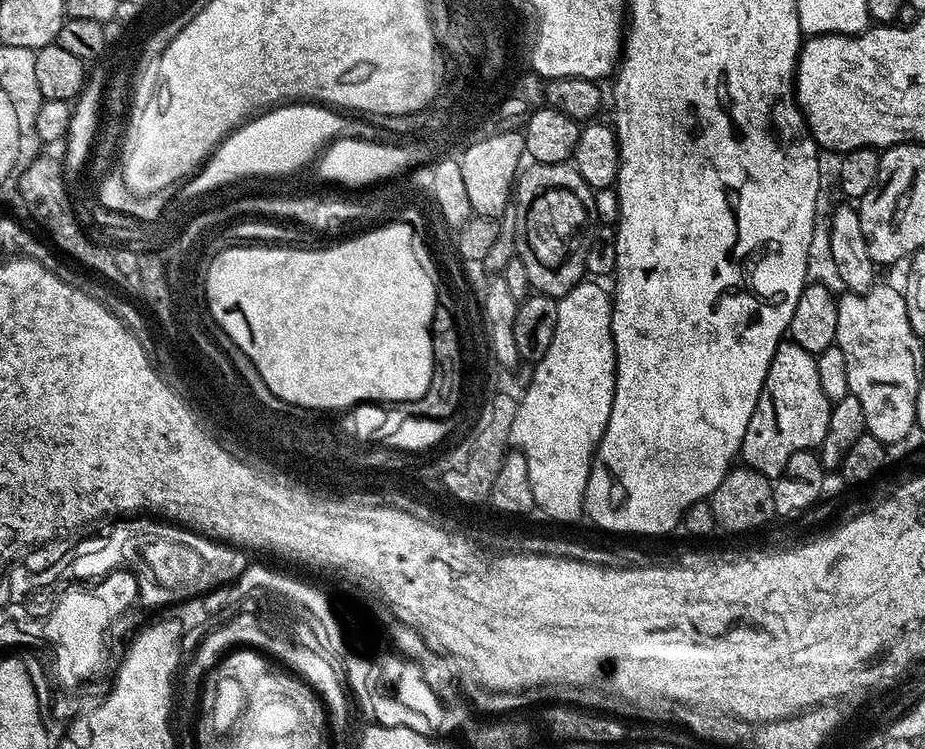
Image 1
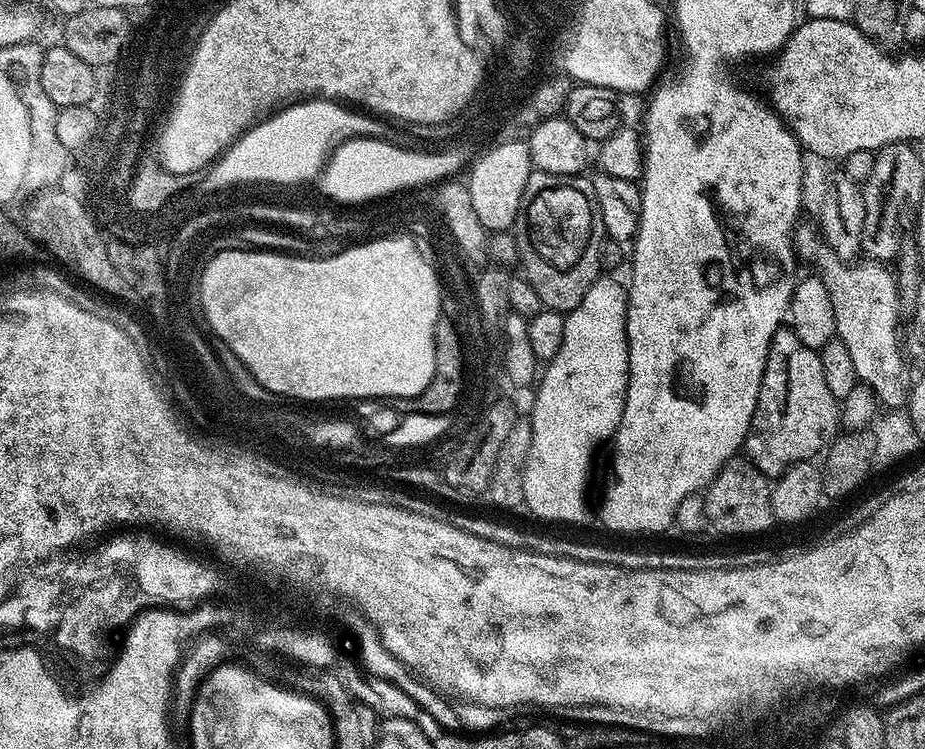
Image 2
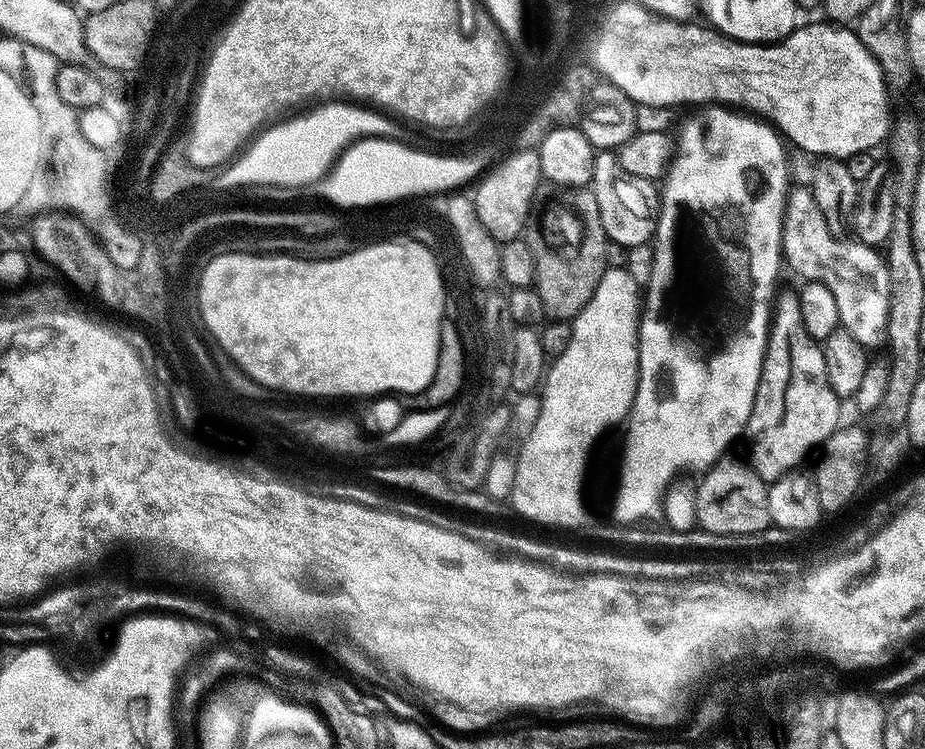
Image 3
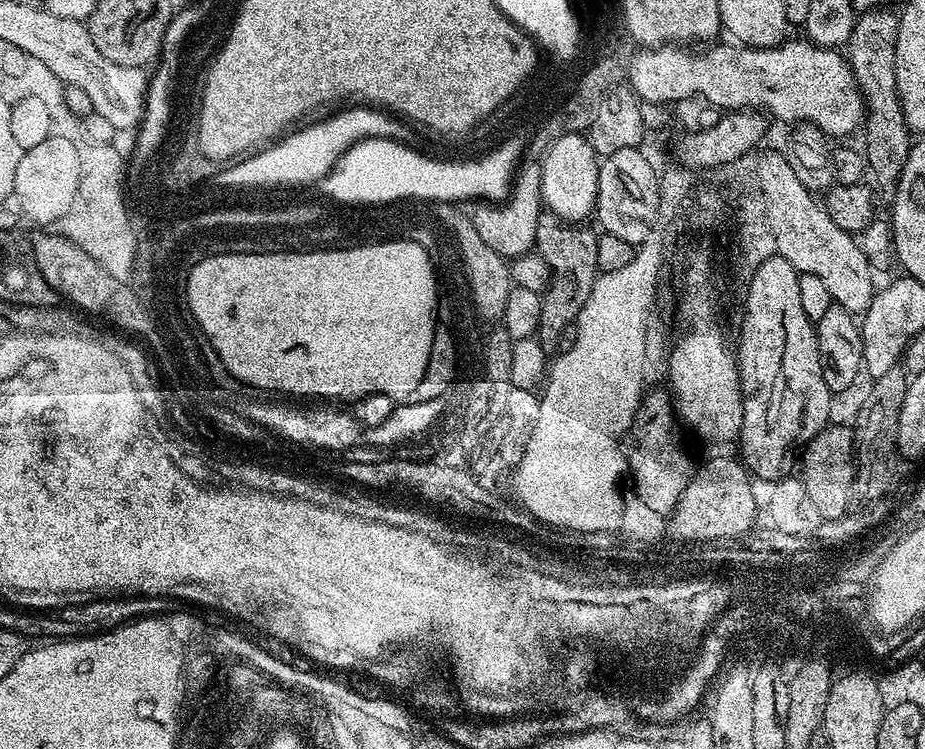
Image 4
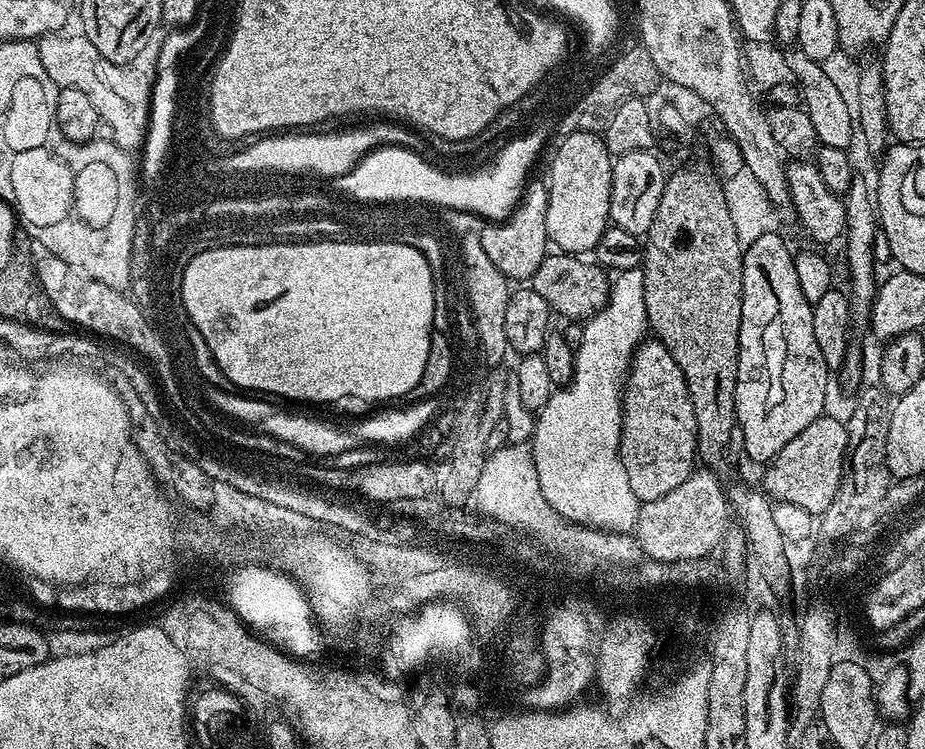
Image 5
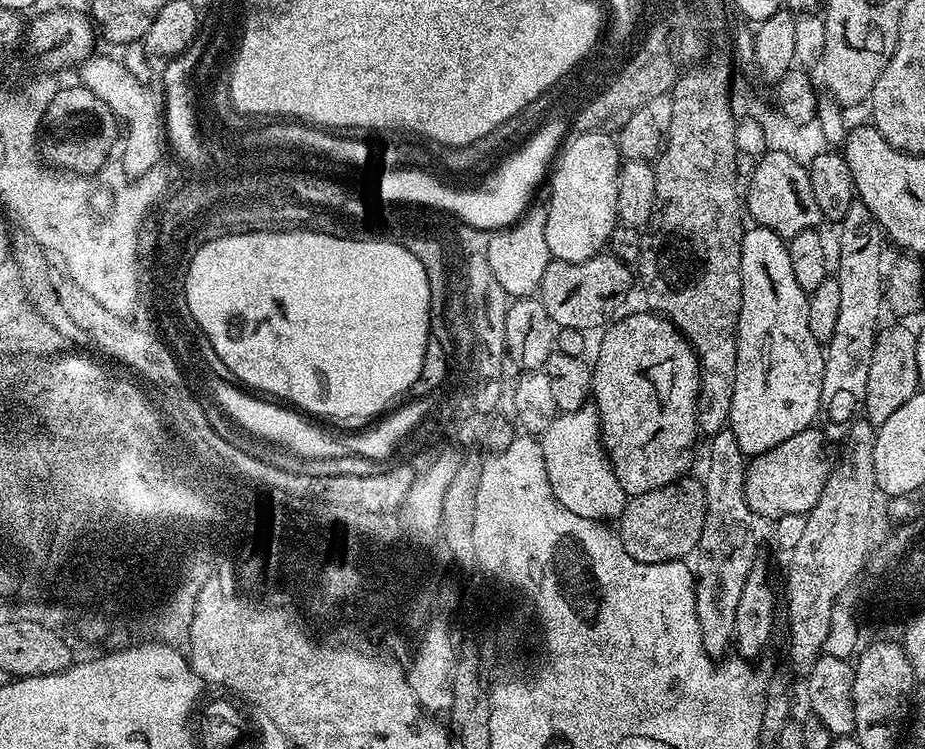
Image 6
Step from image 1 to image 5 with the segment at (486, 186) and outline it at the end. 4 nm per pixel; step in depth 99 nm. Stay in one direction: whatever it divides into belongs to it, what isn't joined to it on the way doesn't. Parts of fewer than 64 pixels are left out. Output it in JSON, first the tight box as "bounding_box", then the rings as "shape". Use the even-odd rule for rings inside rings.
{"bounding_box":[480,179,550,282],"shape":[[[533,179],[524,189],[523,197],[515,212],[508,219],[489,223],[480,231],[480,245],[490,257],[490,262],[498,266],[503,276],[512,282],[531,281],[534,270],[542,266],[550,252],[550,241],[546,228],[546,206],[548,205],[548,185],[543,179]]]}

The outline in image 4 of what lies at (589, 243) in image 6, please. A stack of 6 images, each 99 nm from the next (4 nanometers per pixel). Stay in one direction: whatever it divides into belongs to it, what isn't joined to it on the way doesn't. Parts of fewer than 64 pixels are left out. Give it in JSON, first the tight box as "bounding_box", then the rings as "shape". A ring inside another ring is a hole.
{"bounding_box":[542,135,601,223],"shape":[[[569,135],[558,139],[551,147],[542,168],[542,198],[544,208],[558,217],[567,220],[568,223],[581,223],[586,216],[593,215],[596,206],[596,195],[598,194],[598,180],[601,157],[590,146],[587,135]]]}

